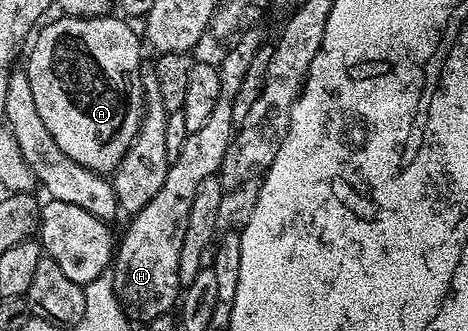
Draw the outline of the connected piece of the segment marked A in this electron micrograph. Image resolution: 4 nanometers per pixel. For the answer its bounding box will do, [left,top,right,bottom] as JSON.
[25,17,145,176]

